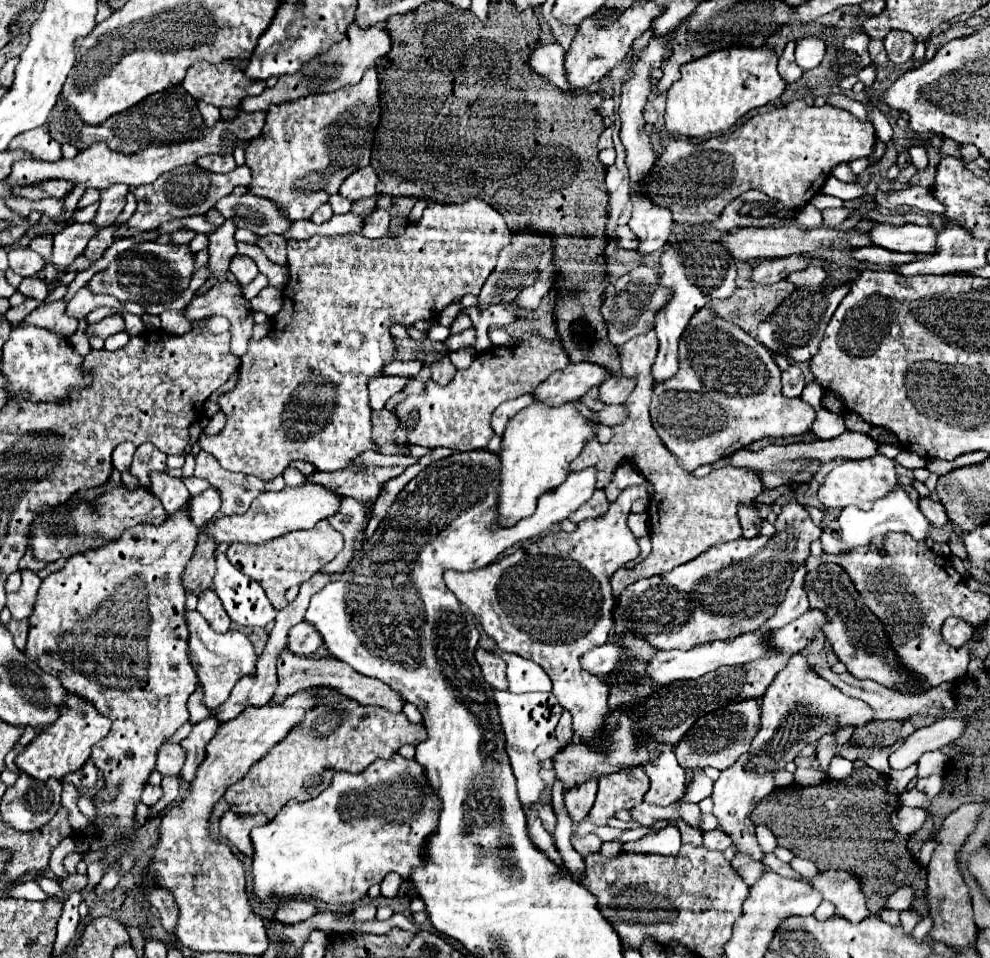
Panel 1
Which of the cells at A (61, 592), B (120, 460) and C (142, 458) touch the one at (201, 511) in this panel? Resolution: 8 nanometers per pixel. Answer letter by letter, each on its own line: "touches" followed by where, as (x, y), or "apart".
A: touches (192, 518)
B: apart
C: apart

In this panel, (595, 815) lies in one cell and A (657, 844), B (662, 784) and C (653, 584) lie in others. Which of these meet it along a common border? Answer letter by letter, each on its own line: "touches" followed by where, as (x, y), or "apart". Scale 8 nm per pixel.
A: apart
B: touches (649, 780)
C: apart

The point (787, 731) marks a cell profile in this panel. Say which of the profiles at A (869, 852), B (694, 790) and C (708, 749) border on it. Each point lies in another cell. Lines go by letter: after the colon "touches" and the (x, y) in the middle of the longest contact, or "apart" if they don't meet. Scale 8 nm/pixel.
A: touches (756, 806)
B: touches (712, 788)
C: touches (752, 738)

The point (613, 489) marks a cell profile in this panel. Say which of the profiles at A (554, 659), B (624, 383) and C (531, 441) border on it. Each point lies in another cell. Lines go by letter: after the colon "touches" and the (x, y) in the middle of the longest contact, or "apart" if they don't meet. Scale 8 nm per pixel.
A: touches (627, 487)
B: apart
C: apart

